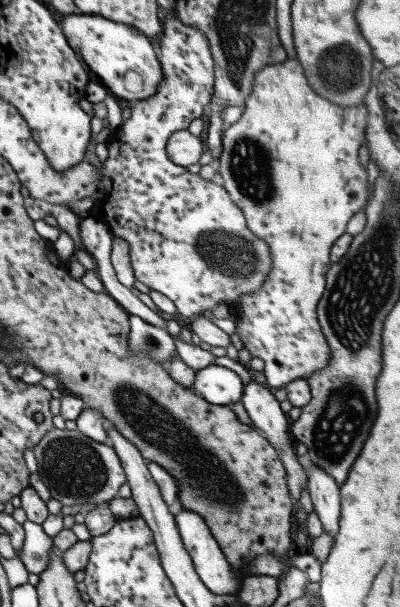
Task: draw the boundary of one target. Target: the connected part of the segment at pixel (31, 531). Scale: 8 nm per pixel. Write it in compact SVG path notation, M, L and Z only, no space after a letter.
M24 521L21 527L24 537L18 559L28 573L39 574L48 565L48 553L53 550L52 538L46 535L40 526L30 521Z

